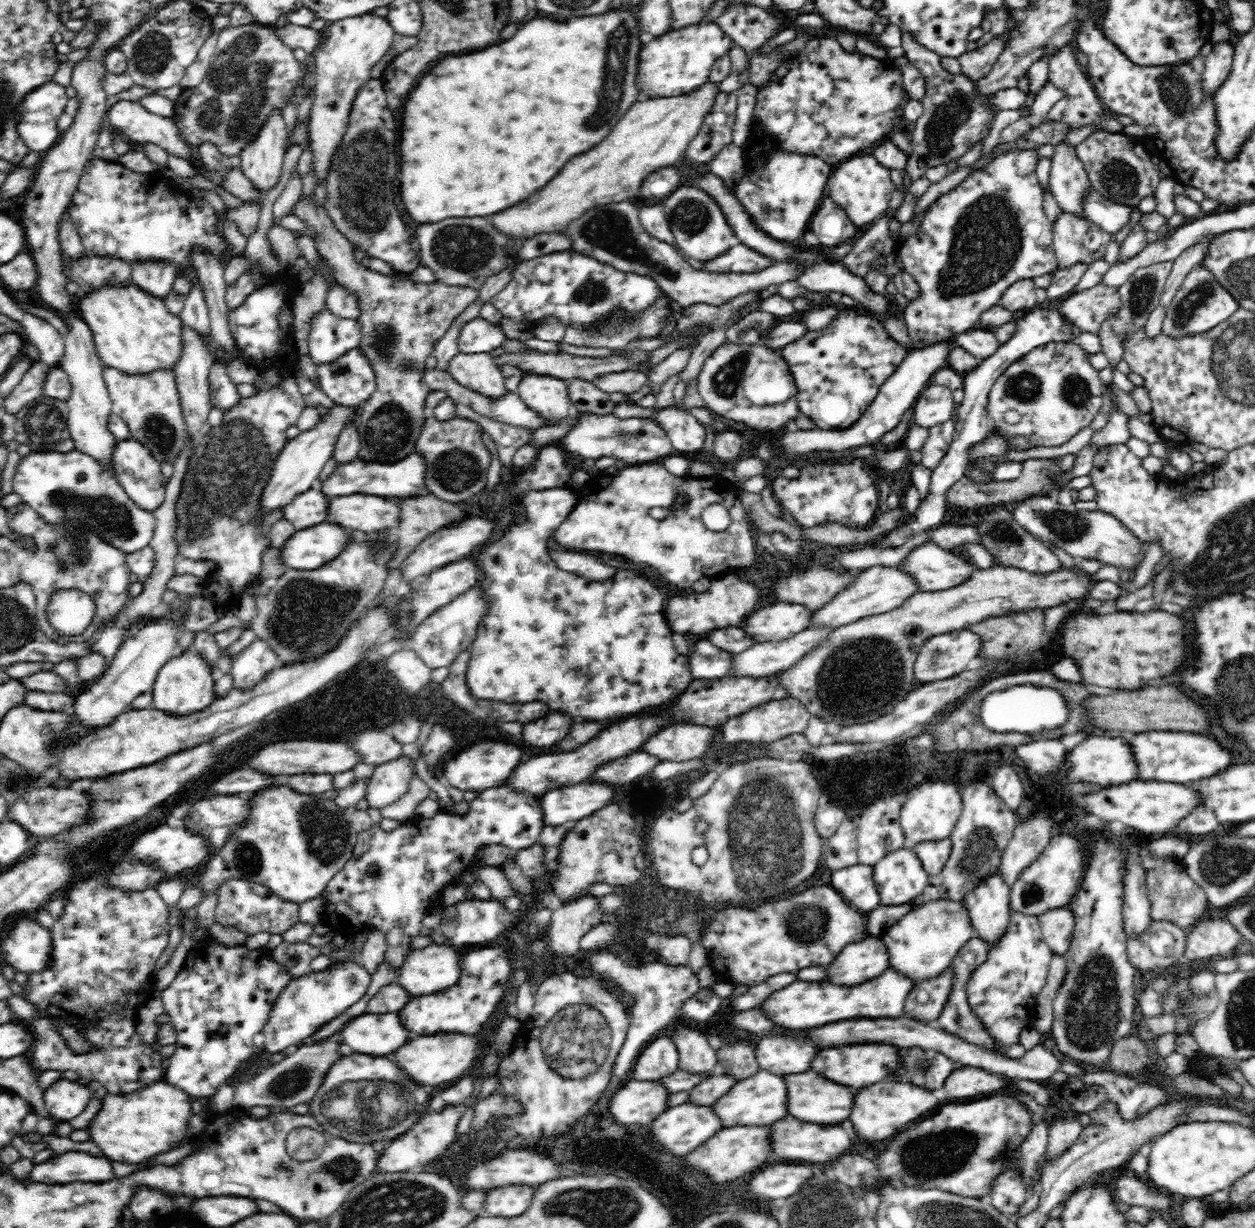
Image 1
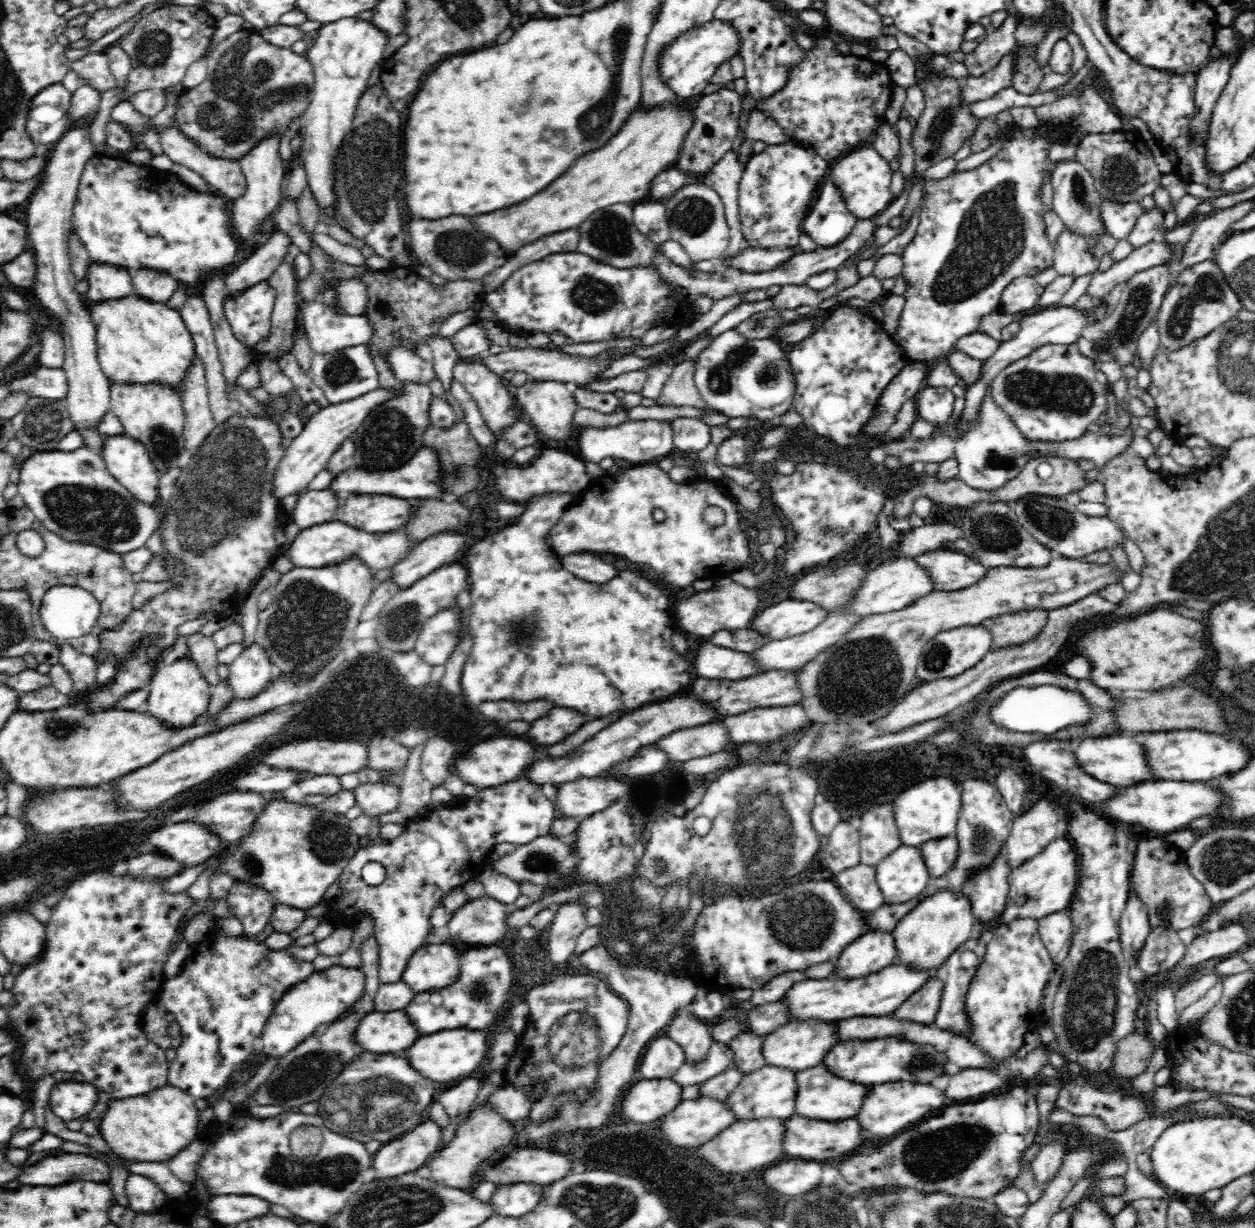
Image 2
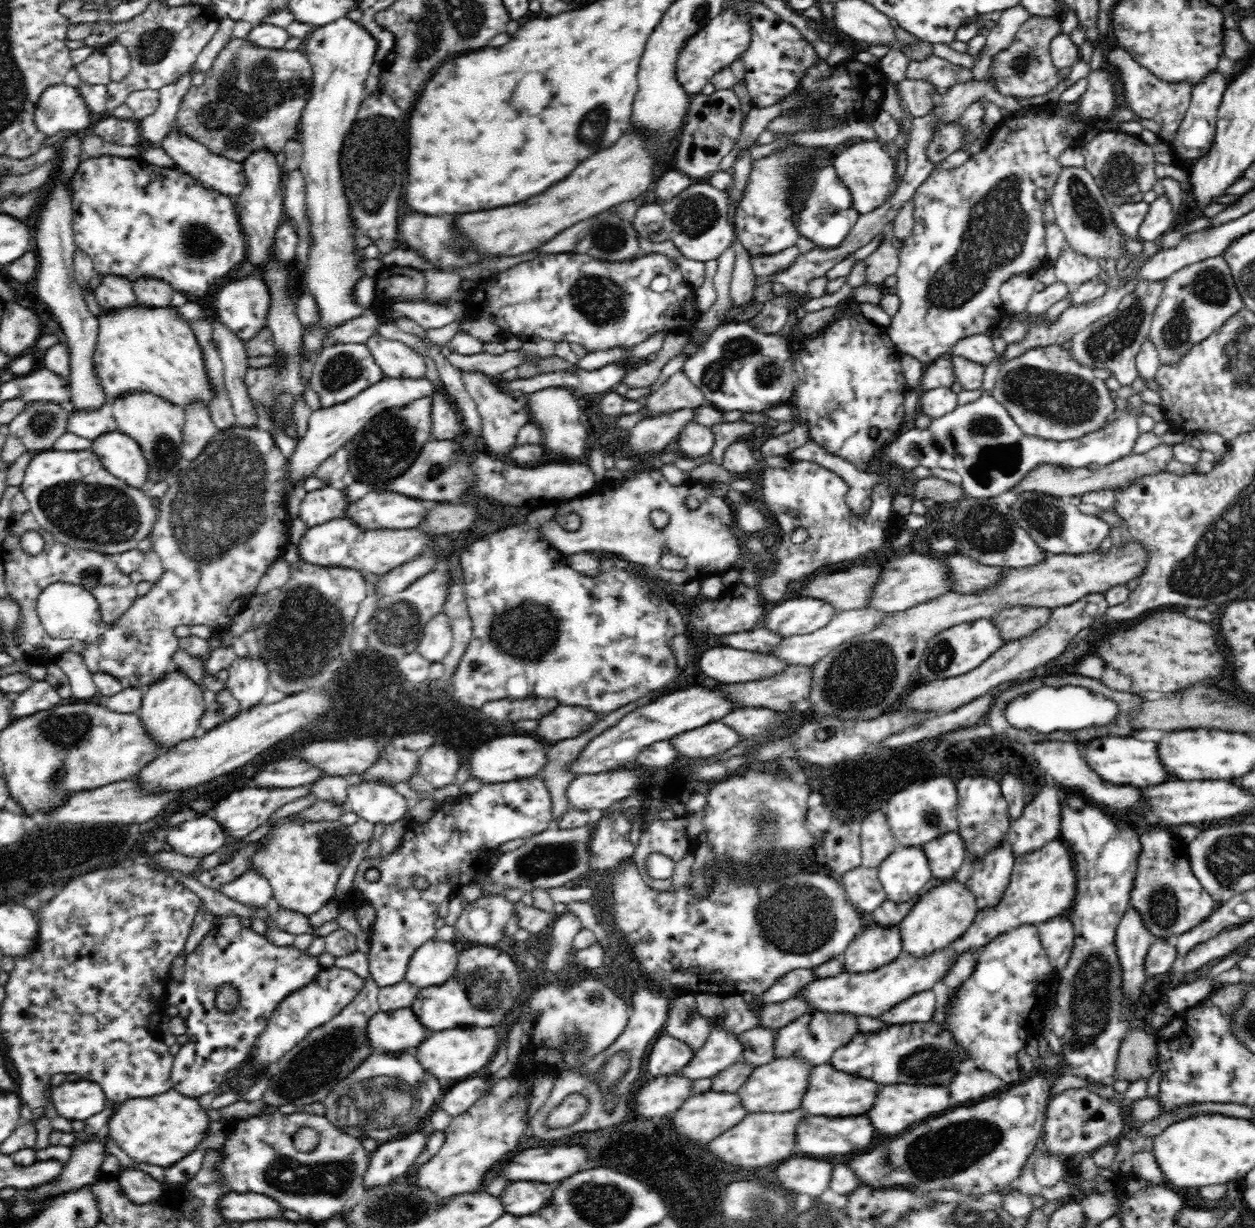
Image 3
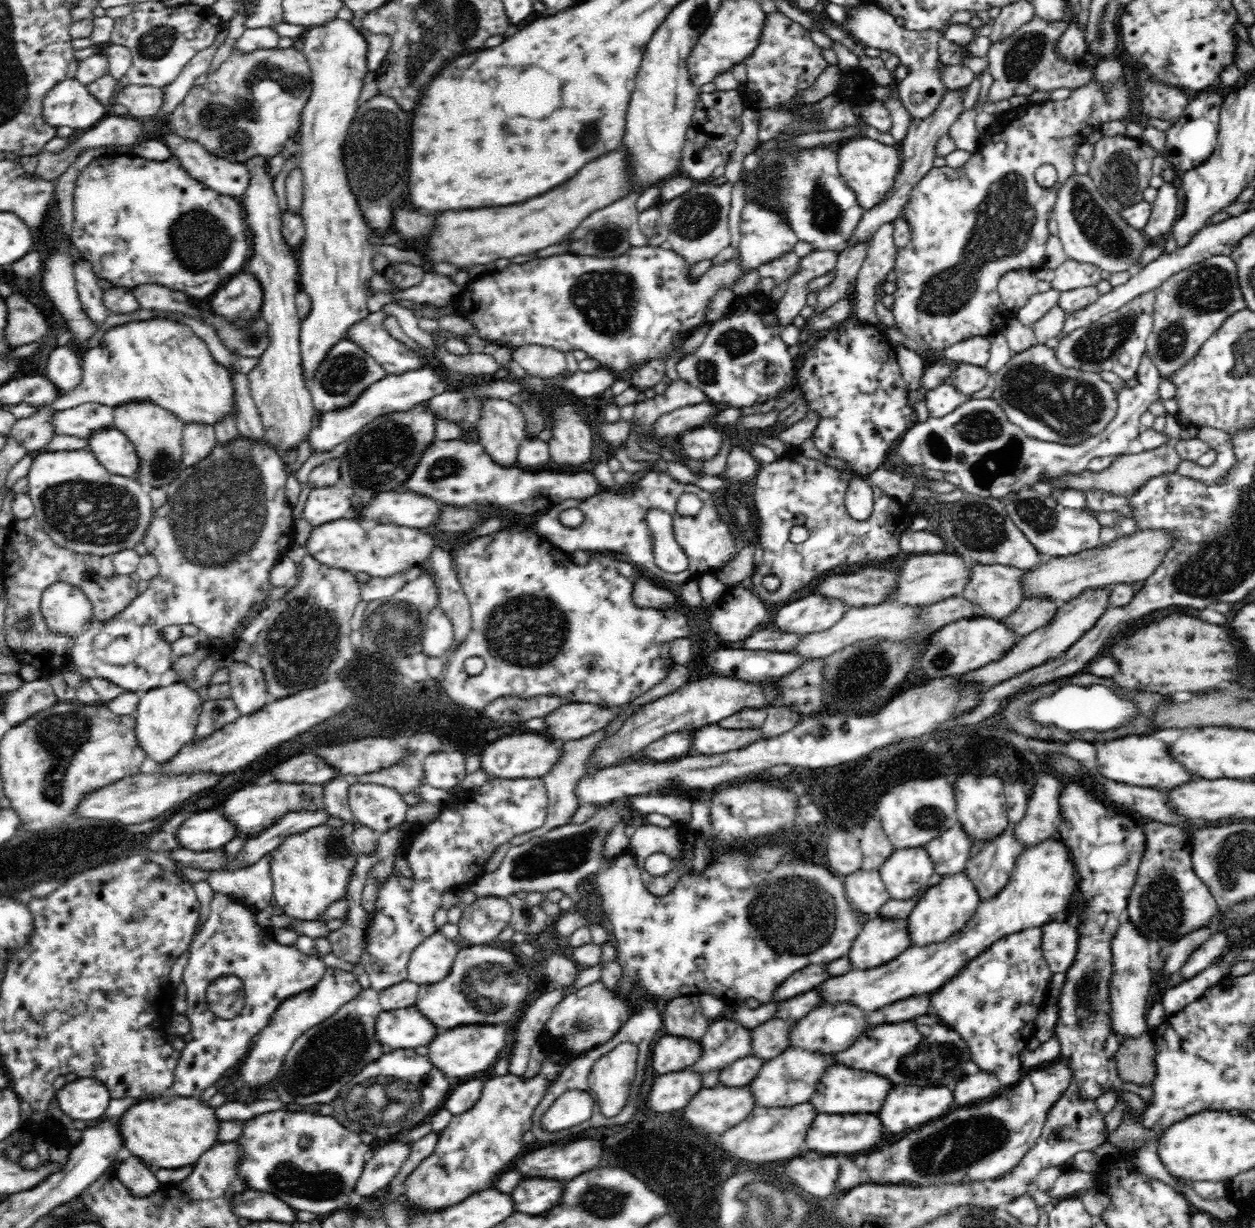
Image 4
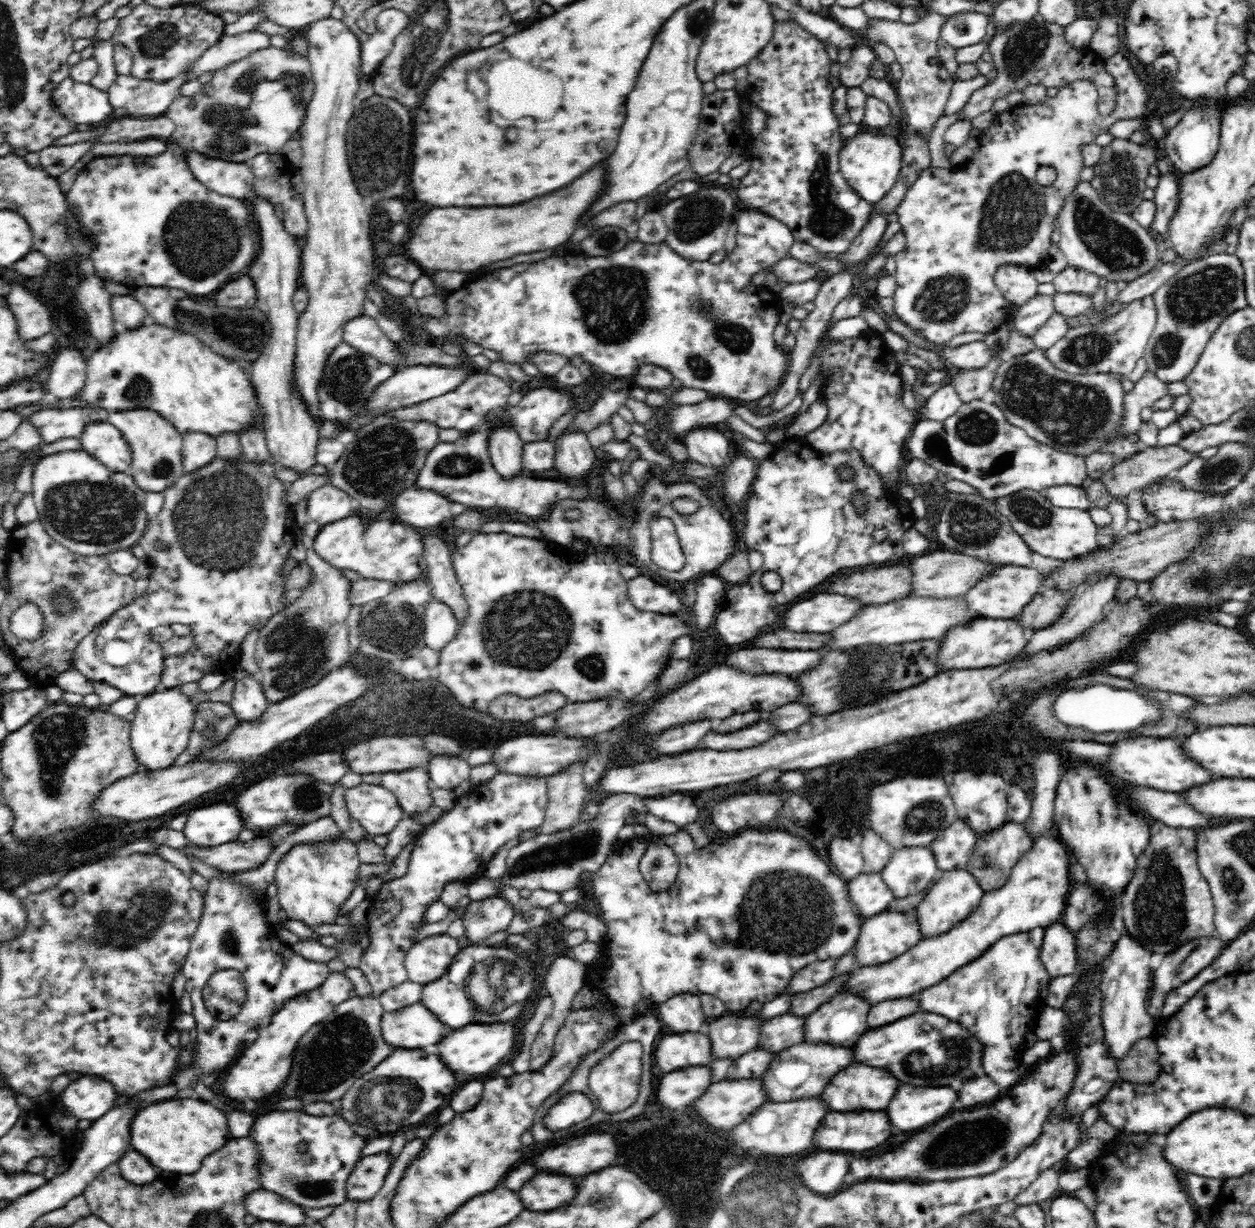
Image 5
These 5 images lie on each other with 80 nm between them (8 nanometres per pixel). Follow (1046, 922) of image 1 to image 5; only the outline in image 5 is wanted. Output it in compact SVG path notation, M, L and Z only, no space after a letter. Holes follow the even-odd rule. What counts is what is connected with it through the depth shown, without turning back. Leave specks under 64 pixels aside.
M1062 921L1045 927L1041 961L1051 978L1079 972L1078 939Z

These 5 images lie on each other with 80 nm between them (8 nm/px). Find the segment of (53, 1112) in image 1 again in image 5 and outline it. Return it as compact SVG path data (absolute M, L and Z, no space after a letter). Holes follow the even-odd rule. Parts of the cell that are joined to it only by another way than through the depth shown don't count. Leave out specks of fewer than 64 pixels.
M81 1075L60 1093L68 1114L92 1122L114 1107L116 1097L112 1084L94 1075Z

